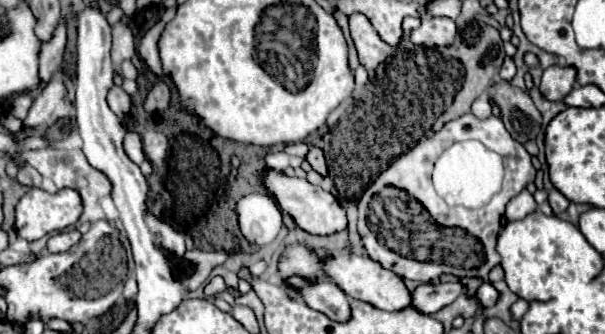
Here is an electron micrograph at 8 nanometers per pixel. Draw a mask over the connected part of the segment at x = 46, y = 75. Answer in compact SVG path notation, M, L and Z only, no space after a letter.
M61 23L53 31L51 39L47 43L43 43L43 47L41 47L41 55L39 55L39 75L43 77L43 81L51 79L51 75L63 63L65 41L67 41L67 37L65 37L65 25Z

